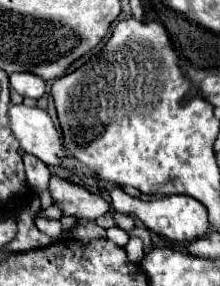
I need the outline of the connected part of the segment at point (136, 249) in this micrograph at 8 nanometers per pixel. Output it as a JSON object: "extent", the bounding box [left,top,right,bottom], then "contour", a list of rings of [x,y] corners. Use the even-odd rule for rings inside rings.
{"extent":[125,236,145,264],"contour":[[[135,236],[129,240],[129,244],[125,246],[125,250],[127,250],[127,254],[129,254],[129,260],[135,262],[135,264],[141,262],[141,258],[145,256],[145,254],[143,254],[143,242],[141,242],[141,238],[135,238]]]}

